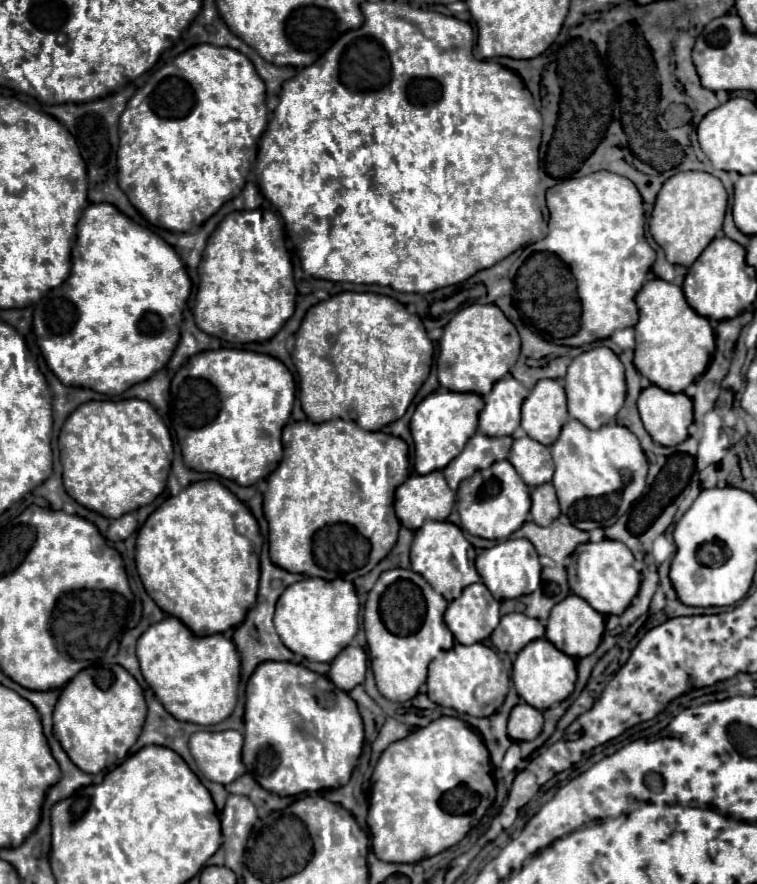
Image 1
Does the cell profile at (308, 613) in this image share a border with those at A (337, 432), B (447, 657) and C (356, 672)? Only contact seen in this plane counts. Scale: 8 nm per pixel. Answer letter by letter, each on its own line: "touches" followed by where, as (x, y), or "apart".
A: touches (320, 577)
B: apart
C: touches (342, 649)

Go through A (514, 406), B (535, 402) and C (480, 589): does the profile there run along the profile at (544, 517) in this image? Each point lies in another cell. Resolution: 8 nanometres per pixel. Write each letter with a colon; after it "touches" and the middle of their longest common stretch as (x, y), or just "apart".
A: apart
B: apart
C: apart

